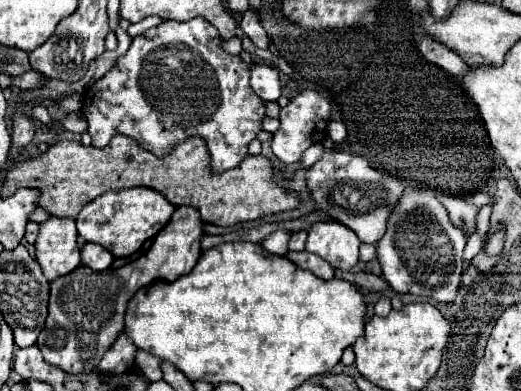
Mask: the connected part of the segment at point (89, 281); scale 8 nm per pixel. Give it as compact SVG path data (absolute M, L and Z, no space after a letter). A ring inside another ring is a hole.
M180 206L172 214L168 226L156 236L152 248L138 260L116 270L108 268L102 272L90 270L88 266L78 266L70 274L52 280L46 326L36 342L44 354L44 360L62 368L66 374L84 374L96 370L104 352L124 330L124 314L134 294L158 280L174 282L182 274L188 274L200 258L200 238L200 214L196 214L192 206Z

